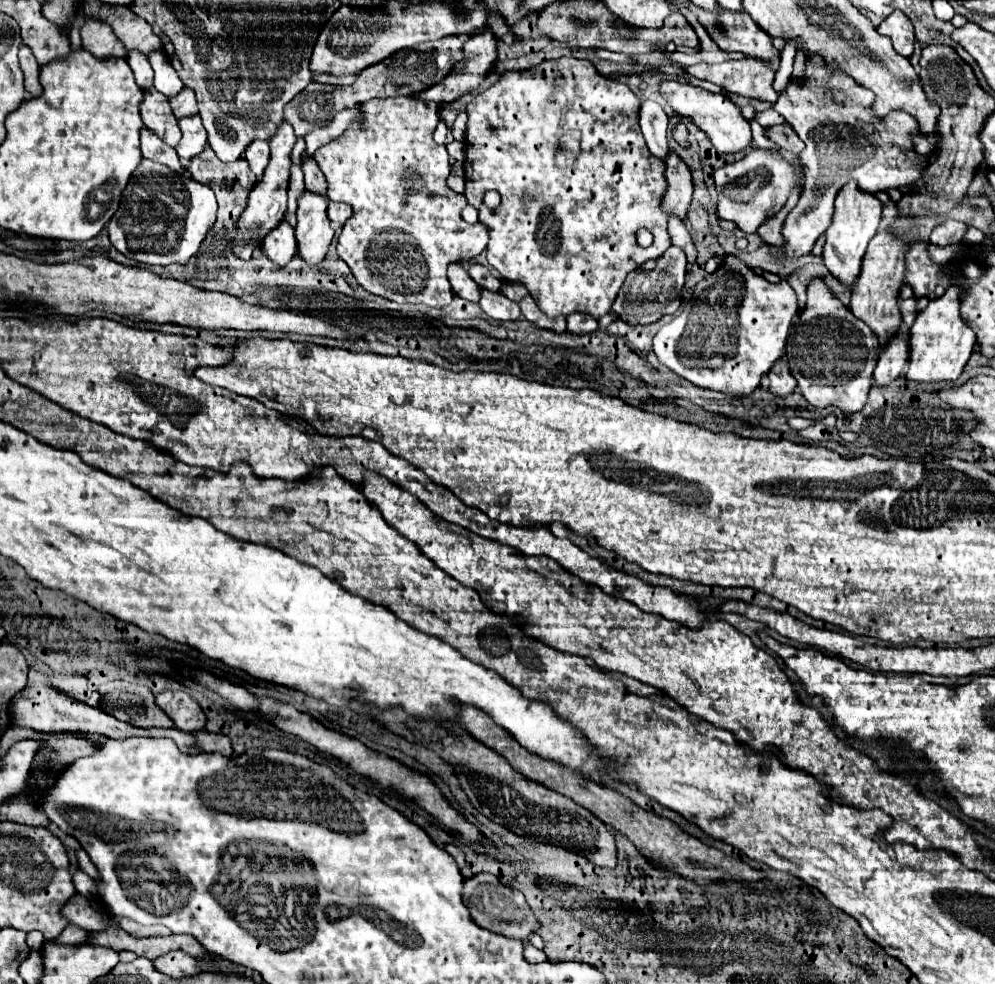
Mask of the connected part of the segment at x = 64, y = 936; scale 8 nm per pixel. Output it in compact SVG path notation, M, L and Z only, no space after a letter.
M69 924L55 942L59 942L59 944L83 944L87 940L89 940L89 932L87 930L75 928L73 924Z

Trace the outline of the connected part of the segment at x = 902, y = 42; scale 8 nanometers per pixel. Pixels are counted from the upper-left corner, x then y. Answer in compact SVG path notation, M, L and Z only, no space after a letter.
M893 12L887 20L883 20L883 24L877 28L877 32L881 36L891 38L893 48L905 56L911 58L913 56L913 44L915 44L915 34L913 34L913 24L911 20L901 14L901 12Z

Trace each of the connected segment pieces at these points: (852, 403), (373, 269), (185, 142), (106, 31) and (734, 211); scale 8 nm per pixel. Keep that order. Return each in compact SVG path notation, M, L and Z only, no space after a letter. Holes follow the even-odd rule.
M815 280L807 292L807 306L799 316L799 326L791 330L787 340L787 360L779 360L769 372L769 392L775 396L789 396L797 384L805 400L815 408L835 406L843 414L857 414L863 410L875 360L879 358L879 342L871 328L857 320L849 308L845 308L821 280ZM791 368L791 372L789 372ZM797 380L797 384L795 384Z
M375 98L363 102L359 110L363 112L363 122L353 122L345 134L315 154L315 162L327 180L329 200L347 202L353 208L353 216L345 222L337 240L337 254L367 292L399 304L445 308L453 300L453 290L447 280L449 264L473 262L475 256L485 250L489 234L481 222L463 222L459 212L467 202L445 184L451 164L445 146L433 140L439 124L437 104L415 98Z
M189 116L189 118L179 120L179 128L183 132L183 138L177 144L177 148L175 148L179 158L189 160L189 158L193 158L193 156L197 156L199 152L205 150L205 146L207 146L207 132L205 132L199 116Z
M85 18L81 26L81 42L83 42L83 48L87 48L87 52L91 52L95 58L127 60L127 54L129 54L123 42L101 20Z
M751 148L743 152L743 158L735 164L715 170L717 188L717 216L731 220L745 234L755 234L757 228L775 212L779 212L793 192L795 168L791 168L777 152Z

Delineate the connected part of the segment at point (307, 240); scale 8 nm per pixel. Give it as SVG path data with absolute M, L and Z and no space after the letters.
M305 192L297 208L297 254L307 264L319 264L333 240L333 228L327 218L327 200L323 196Z

